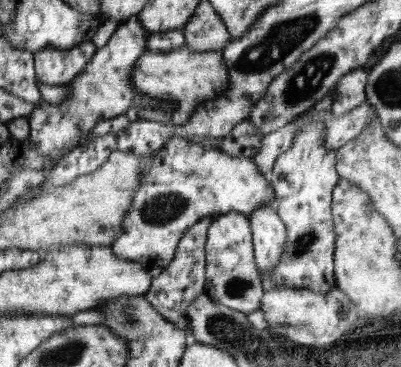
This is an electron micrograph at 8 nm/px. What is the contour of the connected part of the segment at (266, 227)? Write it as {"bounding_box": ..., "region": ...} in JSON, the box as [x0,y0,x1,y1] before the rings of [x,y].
{"bounding_box":[248,202,289,273],"region":[[[273,202],[251,211],[248,220],[251,220],[251,228],[254,229],[255,261],[259,272],[271,273],[286,250],[289,230]]]}

